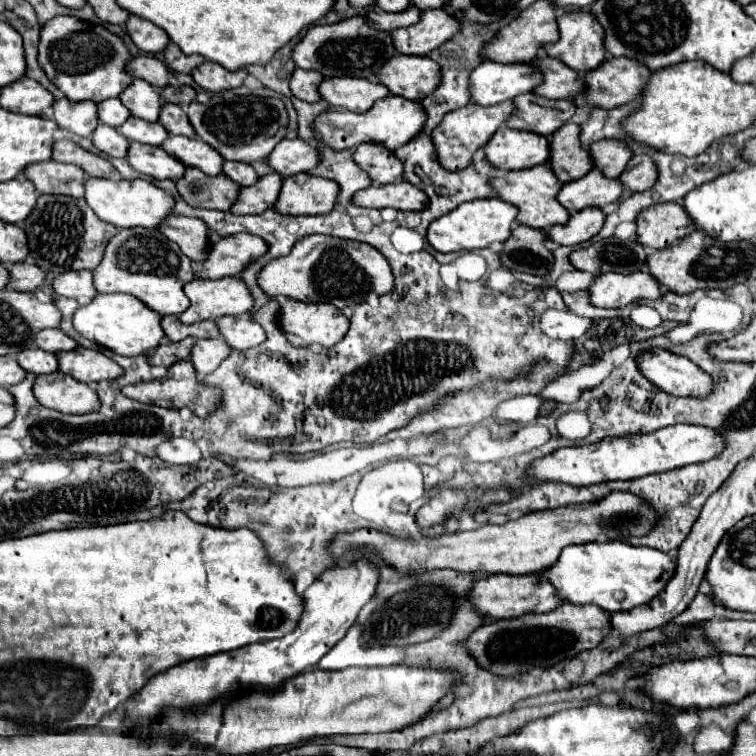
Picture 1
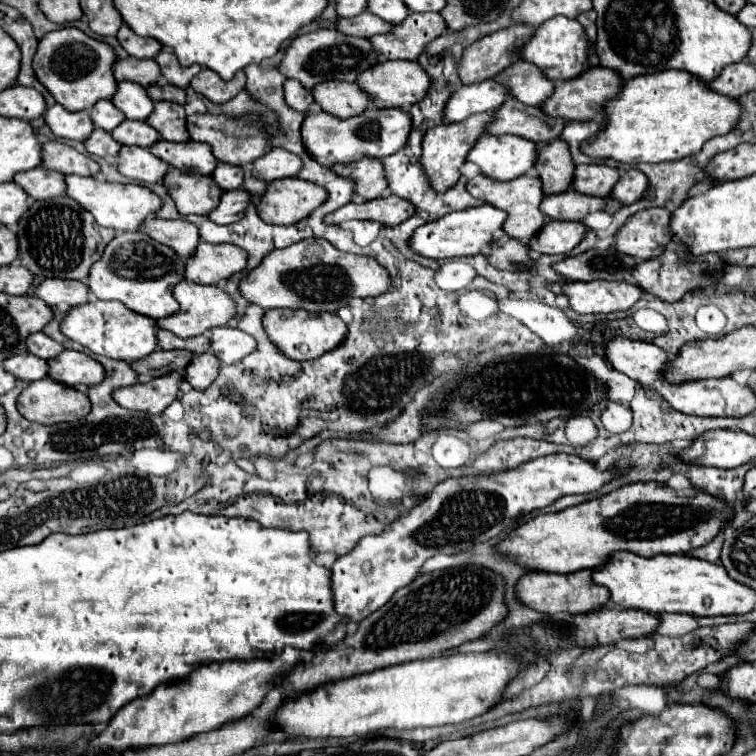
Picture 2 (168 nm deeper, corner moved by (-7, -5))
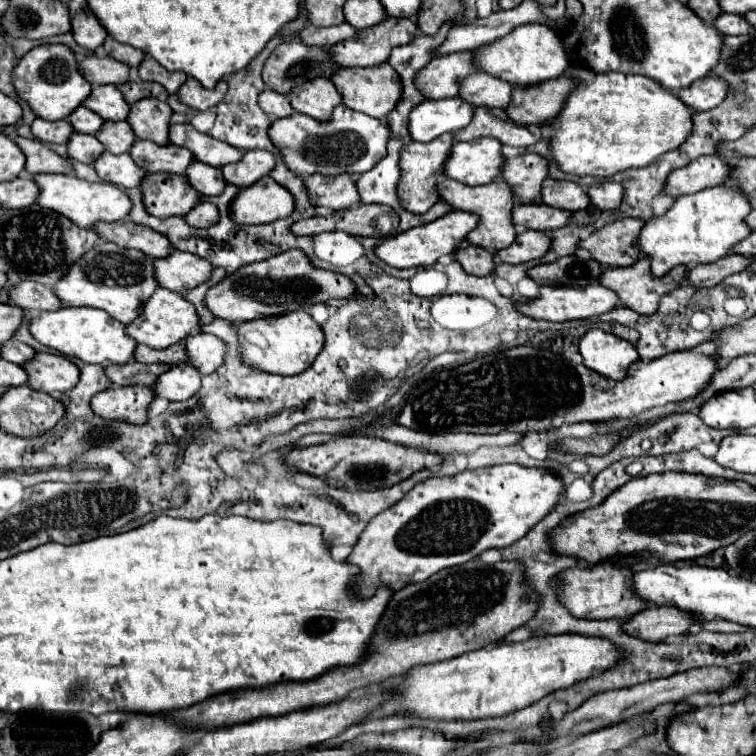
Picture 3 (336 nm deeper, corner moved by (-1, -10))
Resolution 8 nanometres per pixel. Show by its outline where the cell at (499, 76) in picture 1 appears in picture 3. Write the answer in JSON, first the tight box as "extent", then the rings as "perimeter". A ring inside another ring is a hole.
{"extent":[409,97,473,143],"perimeter":[[[459,97],[423,101],[409,113],[409,137],[419,143],[433,141],[443,133],[453,133],[471,123],[473,105]]]}

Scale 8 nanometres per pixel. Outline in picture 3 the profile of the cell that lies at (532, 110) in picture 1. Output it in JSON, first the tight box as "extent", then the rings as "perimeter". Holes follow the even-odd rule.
{"extent":[453,107,541,147],"perimeter":[[[477,107],[469,127],[453,133],[455,141],[473,141],[479,137],[493,137],[503,145],[511,147],[529,147],[541,139],[539,127],[523,127],[513,123],[503,109]]]}

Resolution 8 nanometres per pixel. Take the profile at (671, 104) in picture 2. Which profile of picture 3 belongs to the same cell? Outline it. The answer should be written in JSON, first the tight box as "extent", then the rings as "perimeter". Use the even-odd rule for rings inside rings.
{"extent":[549,67,693,177],"perimeter":[[[569,67],[565,75],[575,79],[575,87],[561,113],[549,123],[553,129],[549,137],[551,155],[563,173],[611,177],[631,167],[645,167],[665,151],[677,149],[693,129],[693,111],[677,95],[661,91],[657,83],[649,83],[641,75],[597,75],[581,67]]]}

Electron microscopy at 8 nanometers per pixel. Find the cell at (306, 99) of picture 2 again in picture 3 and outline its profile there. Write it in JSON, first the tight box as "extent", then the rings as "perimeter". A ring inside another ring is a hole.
{"extent":[259,89,293,119],"perimeter":[[[265,89],[265,91],[259,93],[259,107],[261,107],[269,117],[273,115],[273,117],[277,117],[277,119],[287,117],[287,115],[293,113],[293,107],[291,107],[289,99],[287,99],[285,95],[275,93],[275,91],[269,91],[269,89]]]}

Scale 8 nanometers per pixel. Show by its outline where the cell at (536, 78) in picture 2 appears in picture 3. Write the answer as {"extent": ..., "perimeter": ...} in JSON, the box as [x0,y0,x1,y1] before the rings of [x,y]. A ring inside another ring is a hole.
{"extent":[459,73,511,107],"perimeter":[[[471,73],[459,83],[459,97],[473,107],[507,107],[511,85],[485,73]]]}

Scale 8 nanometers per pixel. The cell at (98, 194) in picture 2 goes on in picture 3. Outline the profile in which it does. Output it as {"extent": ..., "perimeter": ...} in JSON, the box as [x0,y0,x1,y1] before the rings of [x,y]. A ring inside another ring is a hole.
{"extent":[33,173,131,229],"perimeter":[[[49,173],[33,175],[33,181],[39,187],[39,197],[37,197],[39,207],[57,211],[83,229],[89,229],[99,219],[109,221],[109,223],[121,221],[127,217],[129,207],[131,207],[129,197],[125,193],[121,193],[121,189],[111,183],[89,183],[89,181],[83,181],[75,175],[49,175]]]}

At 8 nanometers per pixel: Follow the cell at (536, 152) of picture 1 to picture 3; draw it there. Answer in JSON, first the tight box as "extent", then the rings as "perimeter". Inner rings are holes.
{"extent":[443,137,501,185],"perimeter":[[[489,137],[455,143],[453,151],[449,151],[449,159],[443,165],[443,173],[449,179],[461,181],[465,185],[491,183],[495,177],[501,175],[501,147],[501,143]]]}

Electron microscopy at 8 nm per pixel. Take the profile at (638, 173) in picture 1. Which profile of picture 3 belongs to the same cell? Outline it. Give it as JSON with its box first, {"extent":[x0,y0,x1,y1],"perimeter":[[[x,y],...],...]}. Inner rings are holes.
{"extent":[585,183,621,211],"perimeter":[[[599,183],[599,185],[591,185],[585,191],[591,199],[591,205],[601,209],[601,211],[615,211],[621,205],[621,185],[619,183]]]}

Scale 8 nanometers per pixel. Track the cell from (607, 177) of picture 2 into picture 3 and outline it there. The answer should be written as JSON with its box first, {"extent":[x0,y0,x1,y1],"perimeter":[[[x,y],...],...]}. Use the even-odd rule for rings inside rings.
{"extent":[541,179,589,211],"perimeter":[[[545,179],[541,185],[541,201],[549,207],[557,207],[563,211],[581,211],[589,205],[589,197],[585,195],[585,189],[571,181],[555,181]]]}

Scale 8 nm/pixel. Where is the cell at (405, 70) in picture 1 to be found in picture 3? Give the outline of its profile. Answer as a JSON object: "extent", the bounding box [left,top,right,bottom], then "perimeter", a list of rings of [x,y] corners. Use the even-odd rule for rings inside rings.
{"extent":[331,63,401,119],"perimeter":[[[387,63],[375,65],[375,67],[349,67],[349,69],[339,69],[331,77],[331,81],[333,81],[335,89],[341,93],[343,105],[347,105],[353,111],[365,113],[369,117],[385,119],[385,115],[389,115],[389,111],[393,111],[393,107],[401,99],[401,81],[397,79],[397,73],[393,71],[393,67],[389,67]]]}

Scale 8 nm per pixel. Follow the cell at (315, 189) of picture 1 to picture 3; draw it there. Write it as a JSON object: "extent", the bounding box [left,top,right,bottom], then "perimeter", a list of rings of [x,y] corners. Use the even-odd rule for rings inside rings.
{"extent":[231,177,293,225],"perimeter":[[[261,177],[251,187],[239,189],[231,201],[231,219],[239,225],[273,223],[293,213],[293,197],[271,177]]]}

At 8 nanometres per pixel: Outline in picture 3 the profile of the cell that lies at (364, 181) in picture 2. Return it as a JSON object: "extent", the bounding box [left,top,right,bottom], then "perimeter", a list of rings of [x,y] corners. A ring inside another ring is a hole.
{"extent":[303,173,359,211],"perimeter":[[[341,173],[335,177],[309,175],[303,179],[303,185],[309,193],[311,203],[317,207],[329,207],[333,211],[339,211],[359,203],[357,187],[347,173]]]}

